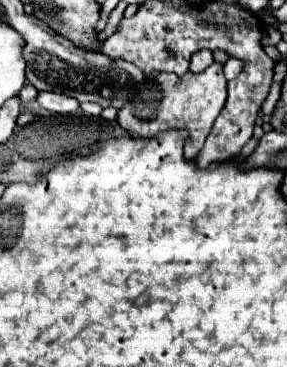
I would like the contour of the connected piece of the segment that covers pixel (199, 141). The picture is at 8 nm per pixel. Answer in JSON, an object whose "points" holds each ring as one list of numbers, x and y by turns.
{"points":[[214,62,200,74,186,72,186,76,174,76,164,72,154,72,154,76,144,76,144,82,138,86,134,96,118,110,118,124,136,138,154,138,158,132,168,128,186,128,190,138,184,146,186,160,194,160,204,146,206,136,212,130,212,124,226,102,226,78,222,64]]}

